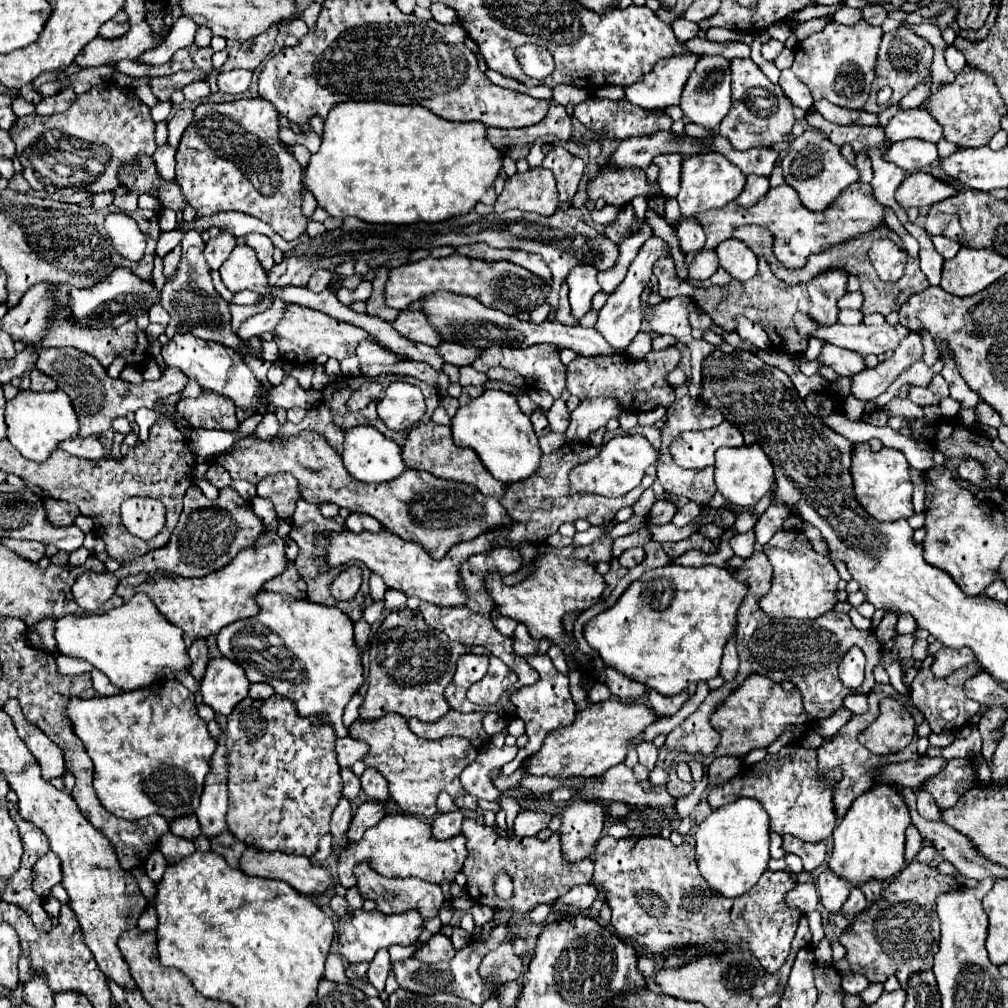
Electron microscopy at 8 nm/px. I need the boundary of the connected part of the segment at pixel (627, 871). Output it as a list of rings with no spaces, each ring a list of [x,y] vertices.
[[[602,836],[592,856],[594,874],[590,884],[596,890],[604,892],[606,904],[612,910],[610,924],[614,932],[622,940],[644,948],[646,954],[654,958],[662,954],[670,954],[670,950],[686,950],[690,946],[700,948],[700,952],[706,956],[722,956],[732,948],[742,948],[742,950],[750,950],[766,972],[776,972],[784,964],[790,952],[790,942],[798,928],[798,920],[802,918],[802,912],[794,910],[792,906],[786,906],[784,900],[784,896],[798,882],[786,870],[780,872],[766,870],[758,880],[758,884],[750,892],[742,894],[742,898],[726,898],[722,894],[716,894],[708,886],[708,882],[700,876],[694,856],[696,856],[694,846],[686,842],[674,846],[670,840],[658,836],[642,836],[642,838],[630,836],[622,840],[616,840],[612,836]]]

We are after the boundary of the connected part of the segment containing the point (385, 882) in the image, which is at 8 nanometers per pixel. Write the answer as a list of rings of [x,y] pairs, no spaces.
[[[362,862],[362,866],[354,868],[354,876],[356,876],[356,888],[360,892],[360,896],[364,900],[374,900],[376,908],[384,914],[398,914],[404,910],[420,910],[420,914],[424,918],[430,918],[438,912],[438,908],[442,906],[442,888],[438,884],[430,884],[430,882],[422,882],[420,878],[382,878],[378,874],[374,874],[374,870],[370,870],[370,866],[366,866],[366,862]]]

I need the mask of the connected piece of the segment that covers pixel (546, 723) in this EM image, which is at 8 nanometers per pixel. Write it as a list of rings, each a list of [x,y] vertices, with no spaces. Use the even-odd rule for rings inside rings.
[[[544,654],[544,656],[530,656],[526,658],[526,662],[540,674],[540,680],[532,686],[524,686],[520,688],[516,694],[512,694],[510,702],[514,704],[514,710],[516,710],[516,716],[522,718],[526,722],[526,734],[528,734],[528,744],[524,746],[526,750],[526,756],[516,756],[510,764],[506,764],[502,770],[504,774],[512,774],[516,768],[522,766],[524,758],[536,754],[546,738],[546,734],[550,734],[550,730],[556,730],[556,728],[562,728],[562,726],[570,726],[570,722],[574,722],[576,718],[576,704],[570,696],[570,686],[568,686],[568,674],[562,674],[554,668],[554,664],[550,662],[550,658]]]

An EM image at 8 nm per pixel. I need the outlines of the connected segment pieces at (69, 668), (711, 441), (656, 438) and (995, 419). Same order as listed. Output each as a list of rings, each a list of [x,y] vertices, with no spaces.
[[[58,654],[56,656],[56,662],[60,666],[60,672],[64,674],[82,674],[82,672],[94,672],[94,666],[82,658],[76,658],[76,656],[64,656],[64,654]]]
[[[722,422],[710,430],[704,432],[686,432],[680,434],[678,440],[674,440],[670,444],[670,454],[674,458],[674,462],[682,468],[704,468],[704,466],[712,466],[714,464],[714,452],[722,446],[744,446],[744,438],[742,432],[730,424],[730,422]]]
[[[636,425],[633,428],[633,432],[630,431],[629,433],[642,433],[644,437],[658,450],[660,448],[660,430],[658,428],[654,428],[652,426],[640,426]]]
[[[980,402],[980,404],[976,406],[976,414],[978,414],[978,422],[982,422],[982,424],[986,424],[986,426],[998,428],[998,426],[1002,424],[1000,414],[998,414],[990,404],[986,404],[986,402]]]

